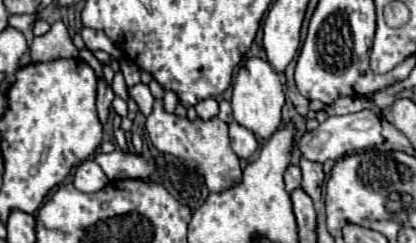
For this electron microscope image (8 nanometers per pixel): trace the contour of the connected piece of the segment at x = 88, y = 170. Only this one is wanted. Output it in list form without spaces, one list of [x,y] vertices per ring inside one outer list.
[[[86,160],[76,168],[74,174],[74,186],[80,192],[98,192],[108,184],[108,178],[104,176],[102,168],[94,160]]]

